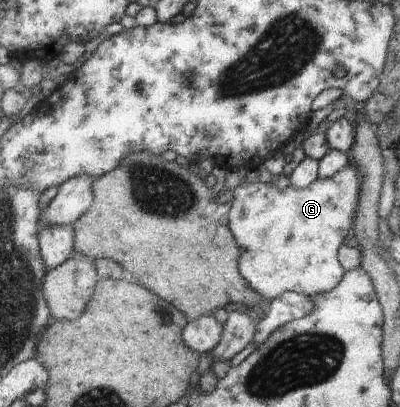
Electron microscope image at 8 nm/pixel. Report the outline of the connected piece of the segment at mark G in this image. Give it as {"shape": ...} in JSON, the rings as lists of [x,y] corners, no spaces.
{"shape":[[[354,164],[305,189],[279,189],[273,183],[239,184],[227,218],[242,249],[239,269],[247,285],[268,304],[289,291],[311,296],[340,285],[346,272],[339,263],[339,249],[354,229],[361,181],[361,171]]]}

